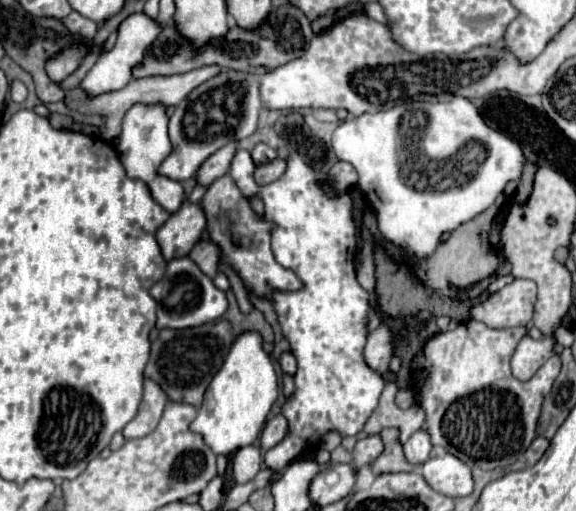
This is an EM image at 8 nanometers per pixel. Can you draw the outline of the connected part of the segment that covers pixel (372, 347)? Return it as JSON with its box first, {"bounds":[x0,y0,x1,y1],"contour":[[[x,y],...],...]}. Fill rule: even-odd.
{"bounds":[363,323,393,375],"contour":[[[385,323],[379,325],[379,329],[375,329],[367,337],[363,357],[365,357],[365,363],[373,371],[379,371],[379,375],[383,375],[387,371],[387,365],[393,357],[393,333]]]}

